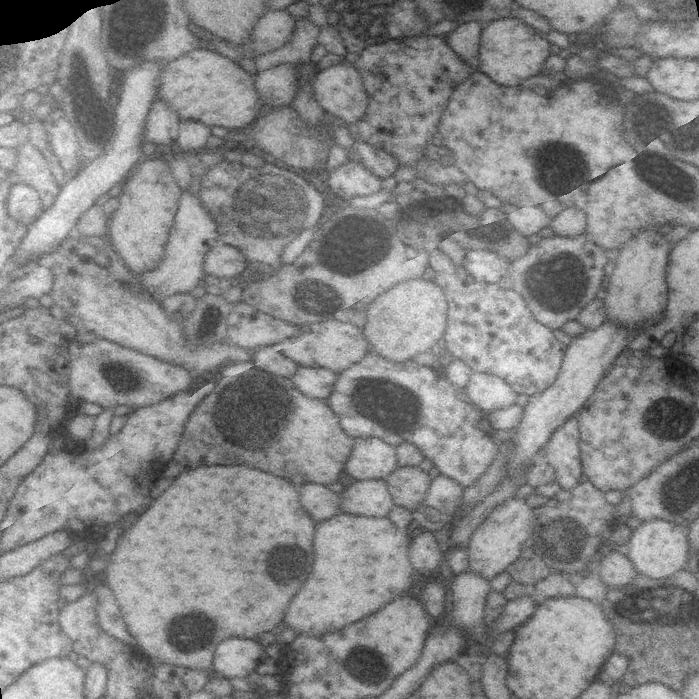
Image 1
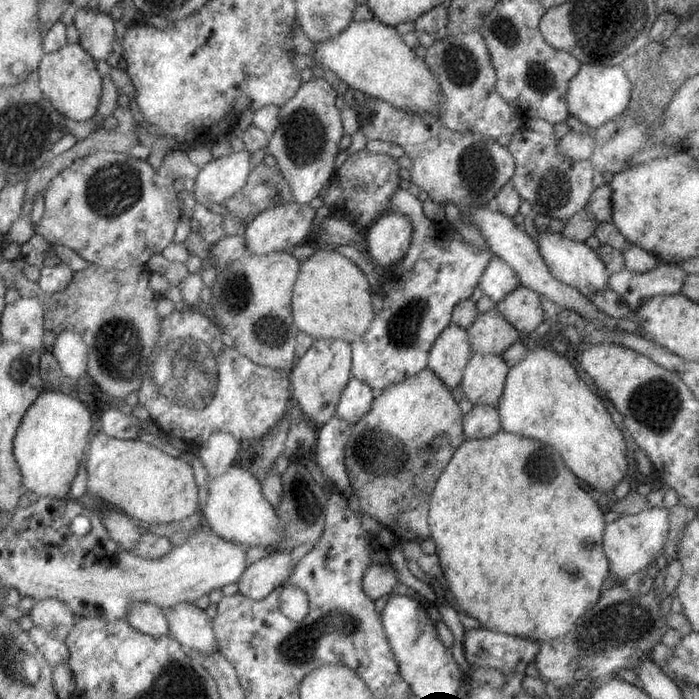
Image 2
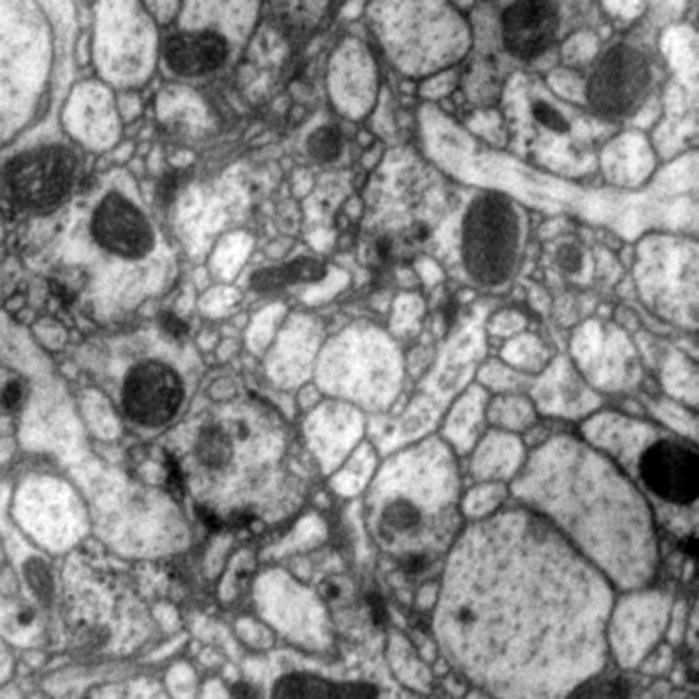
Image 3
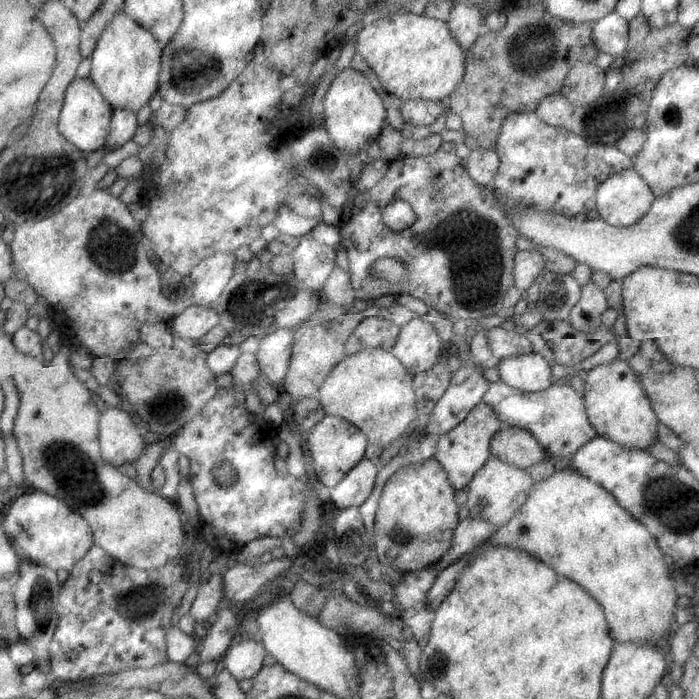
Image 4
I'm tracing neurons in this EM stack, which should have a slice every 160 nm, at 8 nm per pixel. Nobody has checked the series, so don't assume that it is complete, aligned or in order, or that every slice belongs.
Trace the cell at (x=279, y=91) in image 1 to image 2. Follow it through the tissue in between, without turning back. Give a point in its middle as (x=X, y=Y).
(x=70, y=351)

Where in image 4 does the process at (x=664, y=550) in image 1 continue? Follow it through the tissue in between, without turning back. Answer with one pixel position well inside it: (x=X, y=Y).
(x=622, y=199)

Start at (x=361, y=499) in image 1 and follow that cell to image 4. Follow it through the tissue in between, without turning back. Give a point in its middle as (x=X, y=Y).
(x=499, y=490)

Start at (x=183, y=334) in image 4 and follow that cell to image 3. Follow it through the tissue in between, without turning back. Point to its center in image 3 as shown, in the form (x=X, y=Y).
(x=218, y=303)

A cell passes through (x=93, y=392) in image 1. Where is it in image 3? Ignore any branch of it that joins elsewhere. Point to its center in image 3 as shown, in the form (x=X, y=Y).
(x=256, y=636)

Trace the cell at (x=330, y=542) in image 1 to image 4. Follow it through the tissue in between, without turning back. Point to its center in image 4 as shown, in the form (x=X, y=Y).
(x=573, y=525)

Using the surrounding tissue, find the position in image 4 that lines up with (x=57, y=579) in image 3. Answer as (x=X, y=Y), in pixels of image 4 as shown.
(x=53, y=582)

